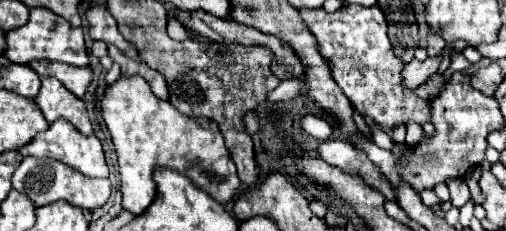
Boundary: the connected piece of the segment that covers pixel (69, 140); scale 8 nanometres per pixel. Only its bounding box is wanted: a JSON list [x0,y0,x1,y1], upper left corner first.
[18,119,108,177]

